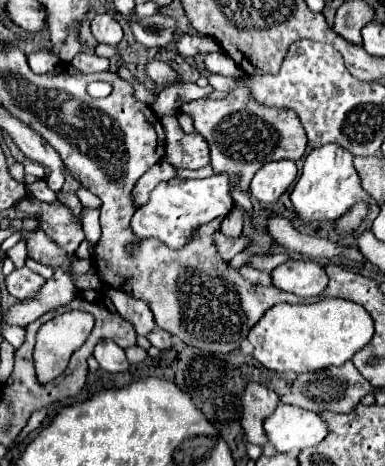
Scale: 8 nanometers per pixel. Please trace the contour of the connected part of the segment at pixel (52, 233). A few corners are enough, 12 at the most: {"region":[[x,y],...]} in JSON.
{"region":[[58,200],[16,204],[20,218],[38,228],[68,256],[84,240],[82,224]]}

